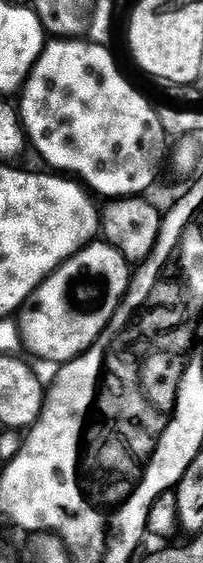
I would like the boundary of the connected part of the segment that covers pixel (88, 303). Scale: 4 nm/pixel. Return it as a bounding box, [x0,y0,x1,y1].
[21,242,133,366]

